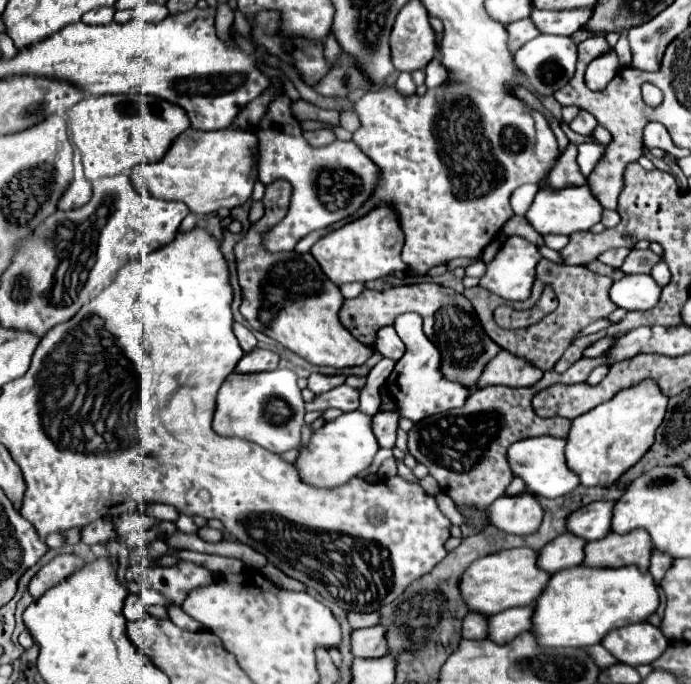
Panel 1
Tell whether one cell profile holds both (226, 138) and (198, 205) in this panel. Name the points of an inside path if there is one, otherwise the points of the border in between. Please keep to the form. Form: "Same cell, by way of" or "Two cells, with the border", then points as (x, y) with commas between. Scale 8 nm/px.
Same cell, by way of (213, 164)

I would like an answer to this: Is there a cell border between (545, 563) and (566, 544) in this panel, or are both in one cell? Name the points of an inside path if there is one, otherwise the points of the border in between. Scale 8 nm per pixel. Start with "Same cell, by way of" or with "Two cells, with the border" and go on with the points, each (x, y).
Same cell, by way of (556, 548)

